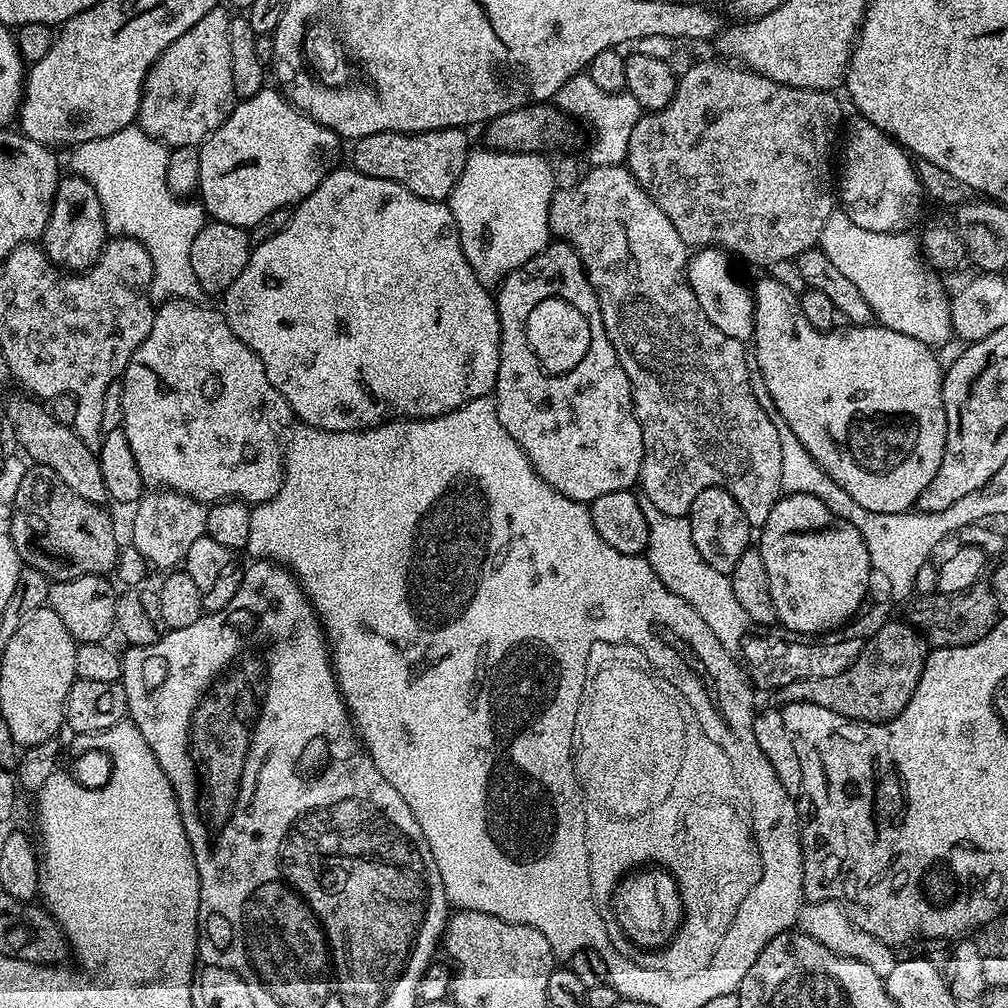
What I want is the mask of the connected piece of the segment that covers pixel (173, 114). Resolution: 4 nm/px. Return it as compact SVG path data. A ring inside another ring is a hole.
M221 6L210 10L206 18L194 22L182 38L174 38L170 46L156 59L154 66L144 79L144 93L140 96L138 127L150 138L160 141L169 149L190 148L203 144L211 132L218 130L222 122L232 113L238 103L234 90L234 74L230 74L230 26L233 13Z

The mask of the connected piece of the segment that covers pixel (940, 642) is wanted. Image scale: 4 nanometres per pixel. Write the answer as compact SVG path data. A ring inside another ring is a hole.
M988 582L974 584L961 593L935 591L932 595L921 595L912 602L907 619L932 648L957 648L978 642L1002 616L1000 607L996 605L996 593Z

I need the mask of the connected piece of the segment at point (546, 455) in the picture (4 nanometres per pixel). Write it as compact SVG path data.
M550 242L530 262L518 266L507 278L500 281L494 292L496 309L500 315L500 365L494 389L494 399L498 410L498 422L506 426L506 434L522 446L522 450L530 458L532 469L535 470L554 490L566 494L566 498L590 502L594 498L602 498L602 494L614 494L614 490L629 490L640 479L640 467L644 461L644 439L642 426L632 408L632 387L630 378L626 378L626 370L618 362L618 354L614 354L614 346L606 334L606 326L602 322L600 303L596 291L584 273L578 254L569 244Z

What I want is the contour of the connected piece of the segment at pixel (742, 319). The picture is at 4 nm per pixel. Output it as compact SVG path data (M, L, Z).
M701 248L689 259L687 266L688 281L702 306L702 314L722 330L722 334L741 342L752 340L754 334L754 310L756 301L753 293L732 273L733 261L723 248Z

